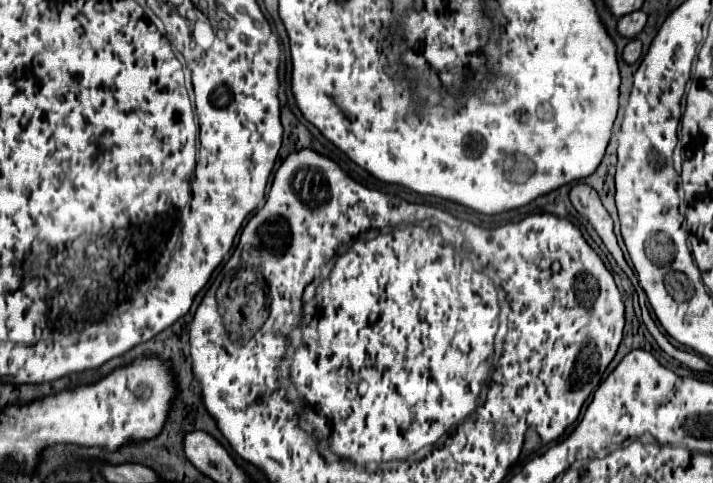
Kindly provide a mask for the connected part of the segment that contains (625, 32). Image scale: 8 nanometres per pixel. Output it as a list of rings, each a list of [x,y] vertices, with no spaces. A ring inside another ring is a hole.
[[[636,10],[636,12],[630,12],[622,18],[618,18],[618,24],[616,24],[616,32],[624,38],[636,38],[638,32],[644,28],[646,24],[646,14]]]

